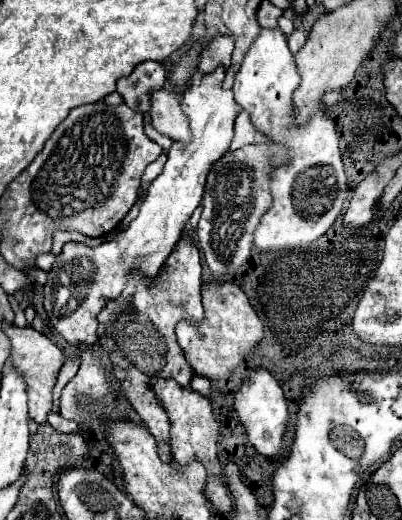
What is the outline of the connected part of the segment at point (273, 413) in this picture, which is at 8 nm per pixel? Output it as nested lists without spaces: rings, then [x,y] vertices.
[[[257,368],[251,372],[249,380],[239,384],[237,392],[235,392],[235,402],[233,408],[239,416],[239,422],[243,424],[249,442],[253,444],[253,448],[263,454],[263,456],[277,456],[283,444],[283,432],[289,420],[289,410],[287,410],[287,402],[283,396],[283,390],[279,386],[279,382],[265,370],[265,368]]]

